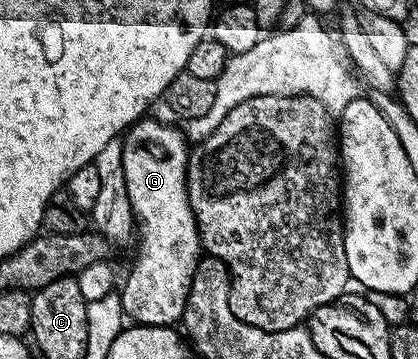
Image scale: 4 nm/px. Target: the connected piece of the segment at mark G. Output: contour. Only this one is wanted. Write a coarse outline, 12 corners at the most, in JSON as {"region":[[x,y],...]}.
{"region":[[143,117],[122,139],[138,256],[123,316],[174,327],[203,254],[188,142]]}

